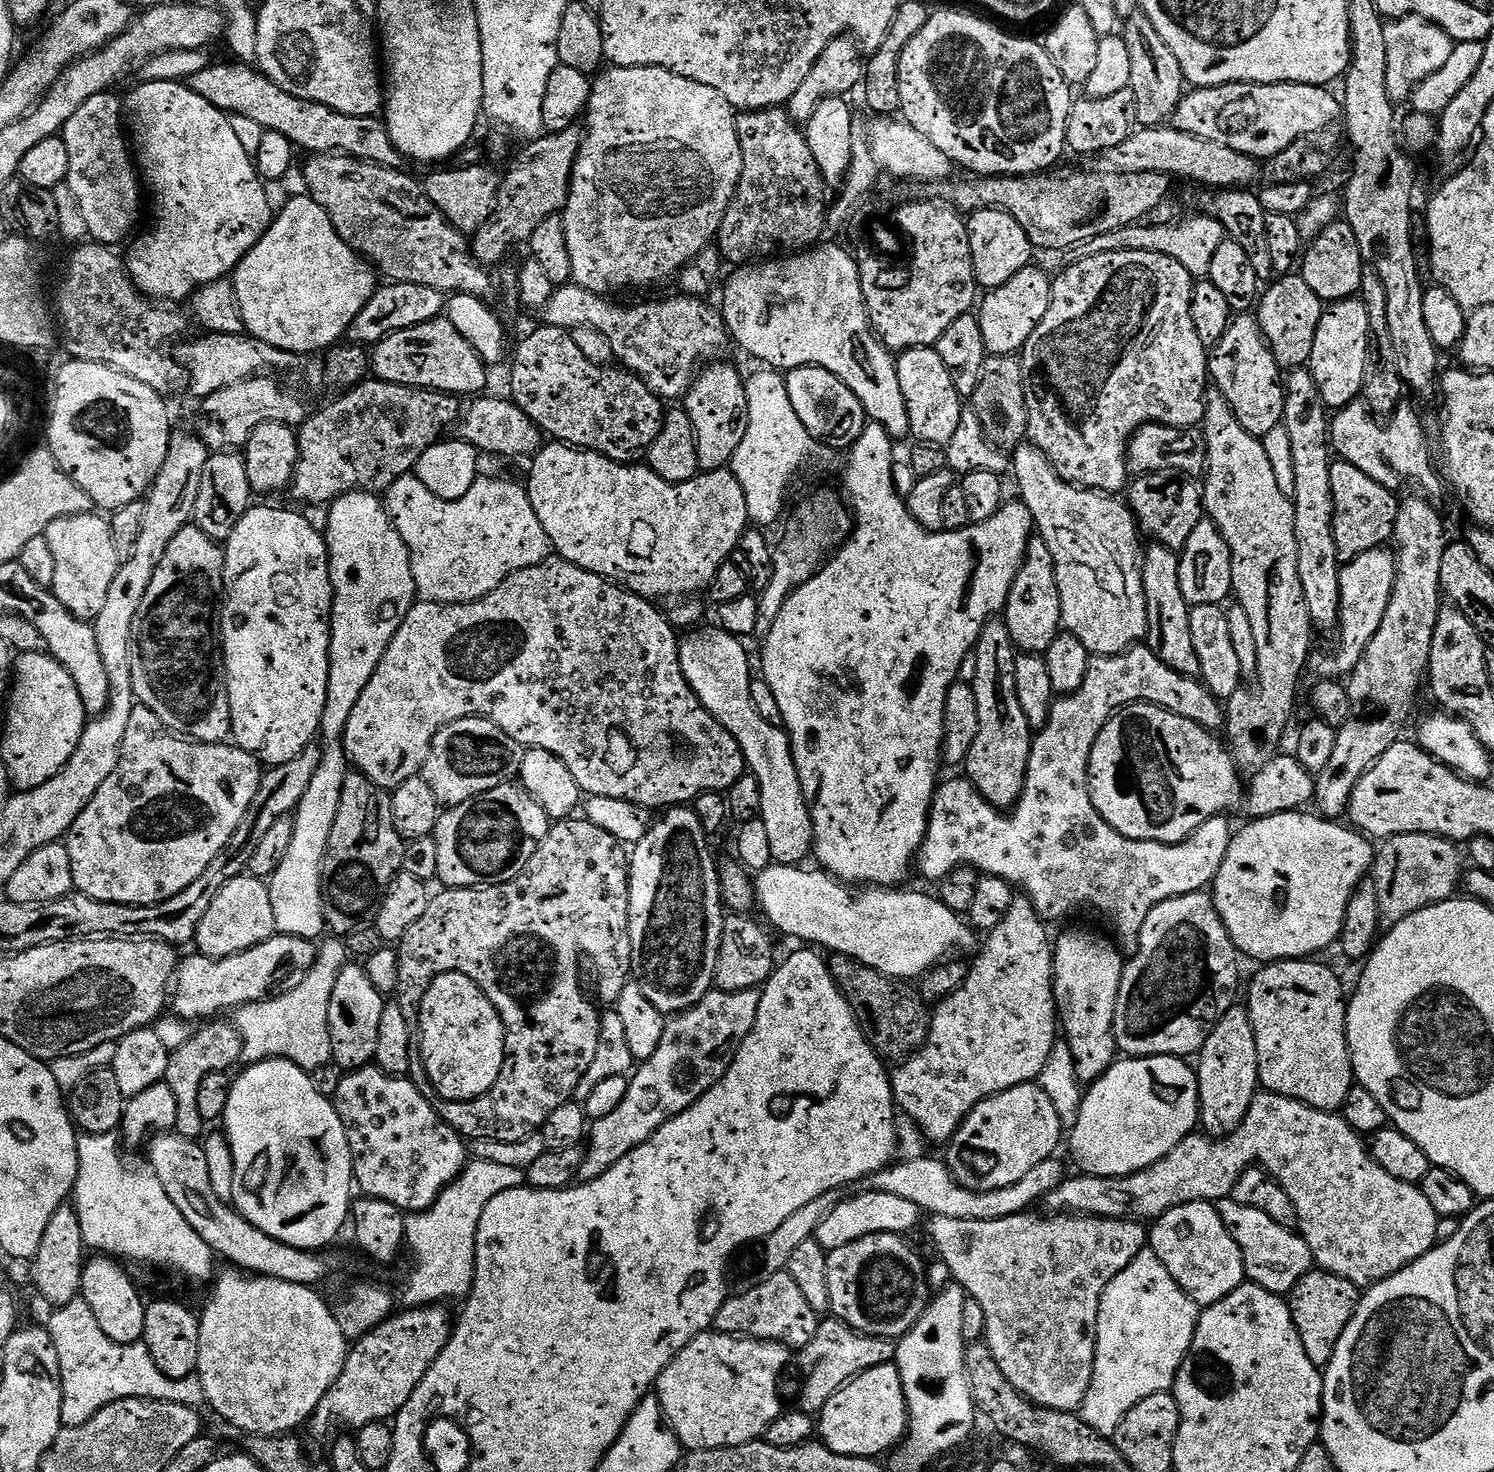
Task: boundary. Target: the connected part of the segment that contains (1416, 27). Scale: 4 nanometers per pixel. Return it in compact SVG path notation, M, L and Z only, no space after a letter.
M1420 16L1392 18L1384 25L1386 30L1386 94L1394 102L1411 101L1412 93L1430 74L1438 74L1446 66L1454 41L1436 24Z

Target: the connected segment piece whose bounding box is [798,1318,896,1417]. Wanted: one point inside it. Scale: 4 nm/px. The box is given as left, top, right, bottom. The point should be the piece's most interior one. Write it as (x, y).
(836, 1354)

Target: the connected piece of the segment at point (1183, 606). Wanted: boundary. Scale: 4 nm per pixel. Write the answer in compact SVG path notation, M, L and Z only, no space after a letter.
M1155 542L1147 545L1142 556L1142 590L1146 594L1146 622L1148 634L1146 647L1170 670L1183 676L1199 677L1198 654L1194 650L1194 637L1190 634L1192 608L1182 598L1180 558L1166 546Z

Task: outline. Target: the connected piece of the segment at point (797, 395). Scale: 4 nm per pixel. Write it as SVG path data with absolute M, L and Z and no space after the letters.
M794 368L787 373L785 384L786 390L789 391L790 403L794 406L799 421L817 443L828 450L830 448L848 450L858 442L858 438L864 432L866 417L862 402L858 402L854 390L850 390L846 382L830 374L830 370Z

